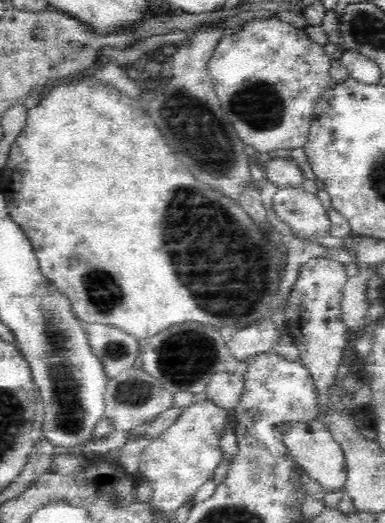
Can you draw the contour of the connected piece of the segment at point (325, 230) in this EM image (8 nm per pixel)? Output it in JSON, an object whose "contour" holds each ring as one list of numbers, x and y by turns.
{"contour":[[303,186,278,188,273,196,273,211,279,216,279,221,283,221,299,241,313,241,331,235,331,219,325,212,323,203,317,194,303,190]]}

